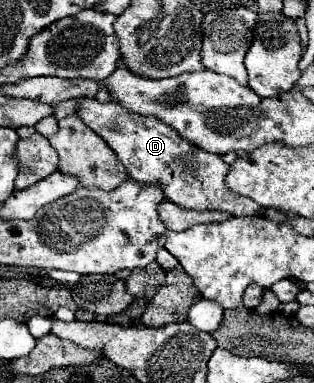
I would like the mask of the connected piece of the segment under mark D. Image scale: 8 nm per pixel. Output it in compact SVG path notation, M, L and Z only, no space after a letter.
M83 98L79 102L77 116L105 142L109 142L133 180L145 184L163 184L167 200L189 210L225 210L233 216L257 216L265 212L253 200L237 196L225 186L229 164L225 164L221 156L209 154L189 144L161 120L151 116L135 116L133 112L121 108L117 102L101 104L95 98Z

